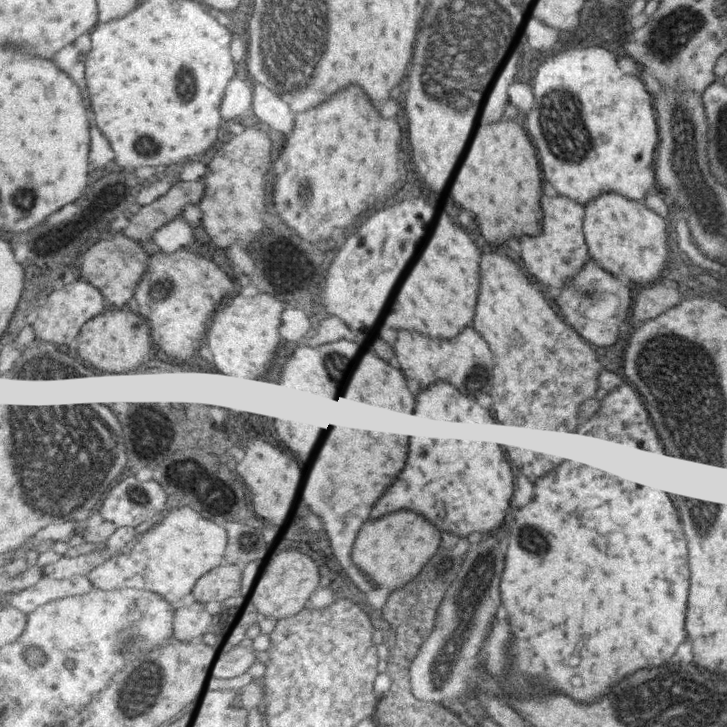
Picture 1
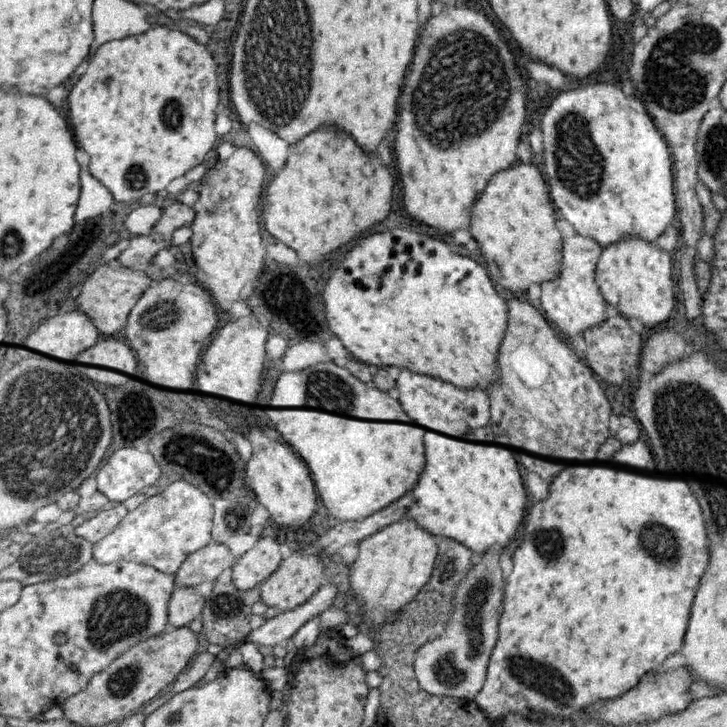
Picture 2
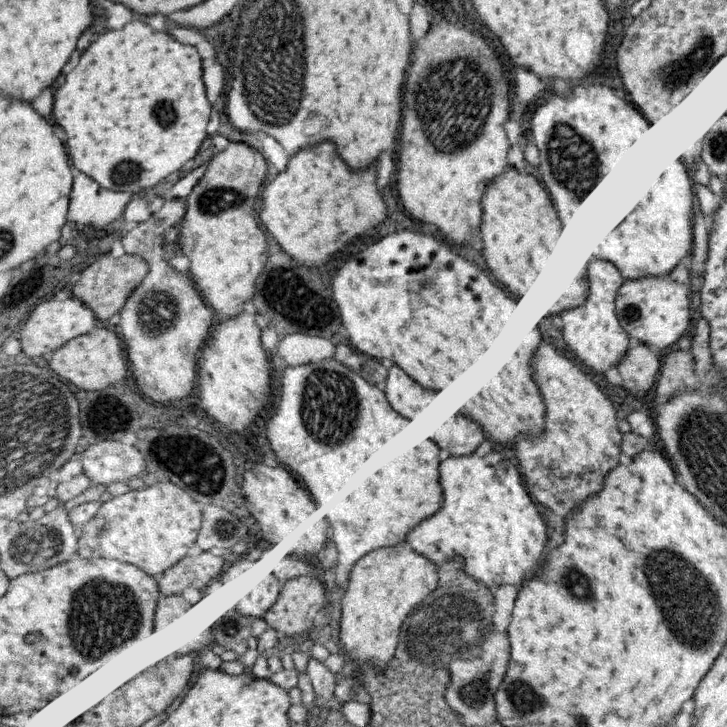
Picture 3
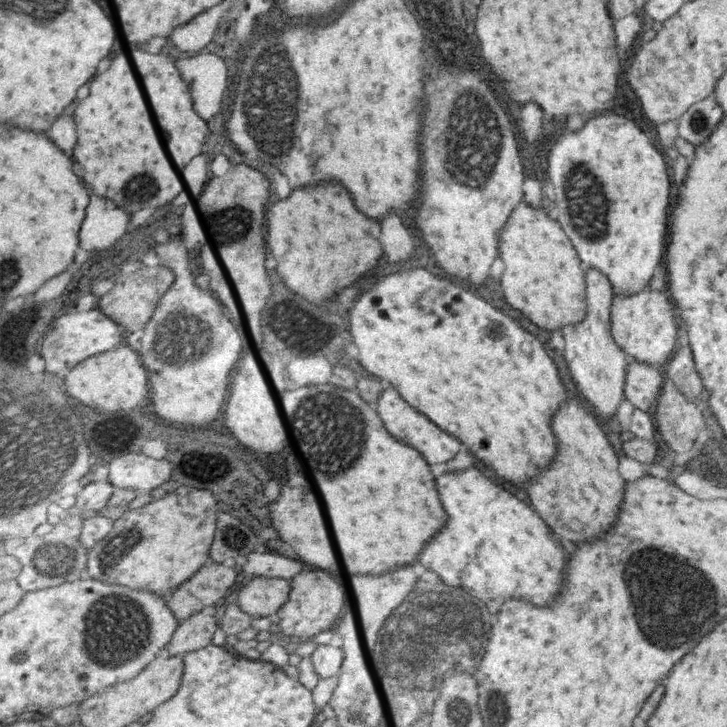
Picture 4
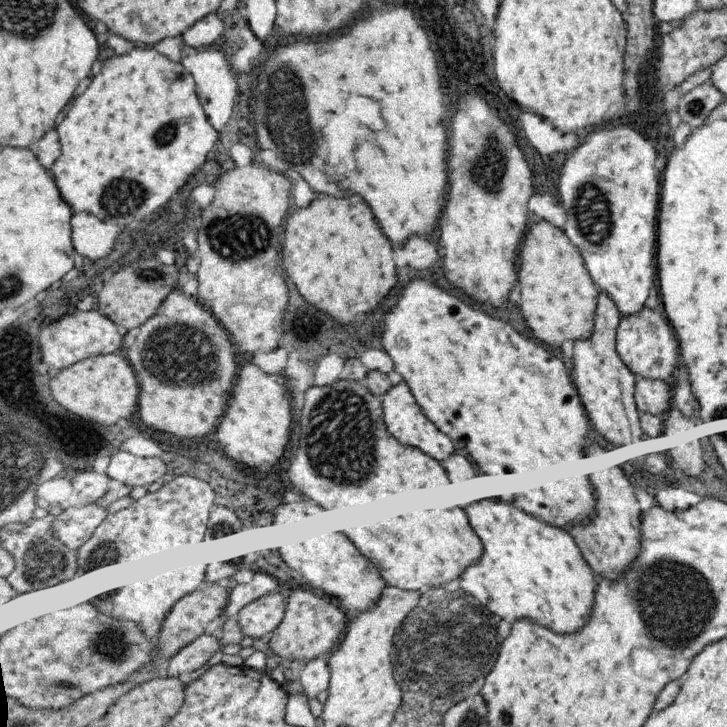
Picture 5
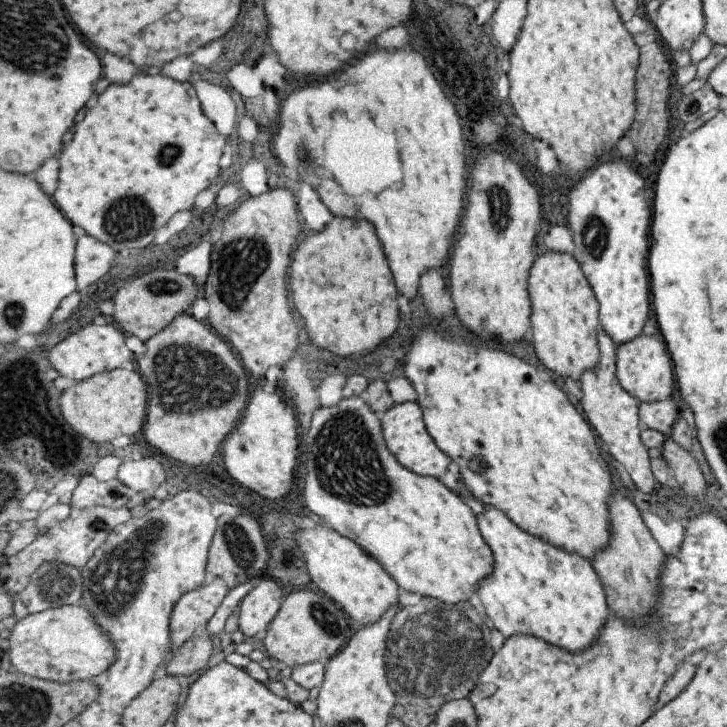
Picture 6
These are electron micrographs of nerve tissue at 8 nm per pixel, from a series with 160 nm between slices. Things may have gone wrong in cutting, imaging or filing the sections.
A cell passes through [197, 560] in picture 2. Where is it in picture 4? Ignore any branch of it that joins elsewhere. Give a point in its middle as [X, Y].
[206, 590]

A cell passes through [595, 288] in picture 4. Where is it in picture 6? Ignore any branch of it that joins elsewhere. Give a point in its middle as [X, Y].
[614, 413]

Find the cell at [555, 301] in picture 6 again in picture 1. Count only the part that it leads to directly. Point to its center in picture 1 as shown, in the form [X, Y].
[498, 179]

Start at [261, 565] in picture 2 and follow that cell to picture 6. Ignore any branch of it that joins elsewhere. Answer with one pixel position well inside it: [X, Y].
[259, 609]

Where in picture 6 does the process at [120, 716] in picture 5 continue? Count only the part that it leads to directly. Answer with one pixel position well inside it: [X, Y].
[157, 706]

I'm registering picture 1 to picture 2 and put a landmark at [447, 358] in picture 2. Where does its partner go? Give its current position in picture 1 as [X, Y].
[440, 338]

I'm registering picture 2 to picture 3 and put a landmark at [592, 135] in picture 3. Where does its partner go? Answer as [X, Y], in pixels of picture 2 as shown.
[603, 153]

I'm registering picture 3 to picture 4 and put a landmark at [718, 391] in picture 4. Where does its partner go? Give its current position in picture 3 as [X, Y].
[723, 393]

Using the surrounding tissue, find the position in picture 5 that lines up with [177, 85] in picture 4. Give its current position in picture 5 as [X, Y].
[186, 71]

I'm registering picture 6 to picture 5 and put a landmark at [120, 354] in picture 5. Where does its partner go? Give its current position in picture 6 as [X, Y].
[122, 362]

